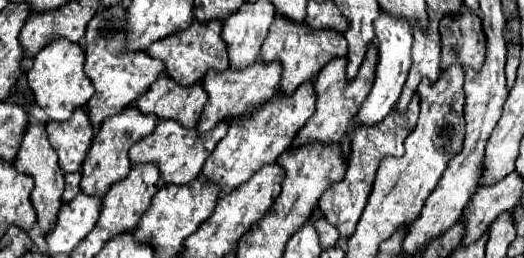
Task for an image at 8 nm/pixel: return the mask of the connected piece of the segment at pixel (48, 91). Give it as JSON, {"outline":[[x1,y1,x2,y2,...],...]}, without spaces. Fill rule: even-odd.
{"outline":[[58,38,56,42,48,44,36,58,32,70,26,74,28,86,34,94,34,102,48,114,54,122,68,120,76,108,86,106,86,102,92,98,94,88,90,80,84,74,84,52,78,44]]}

